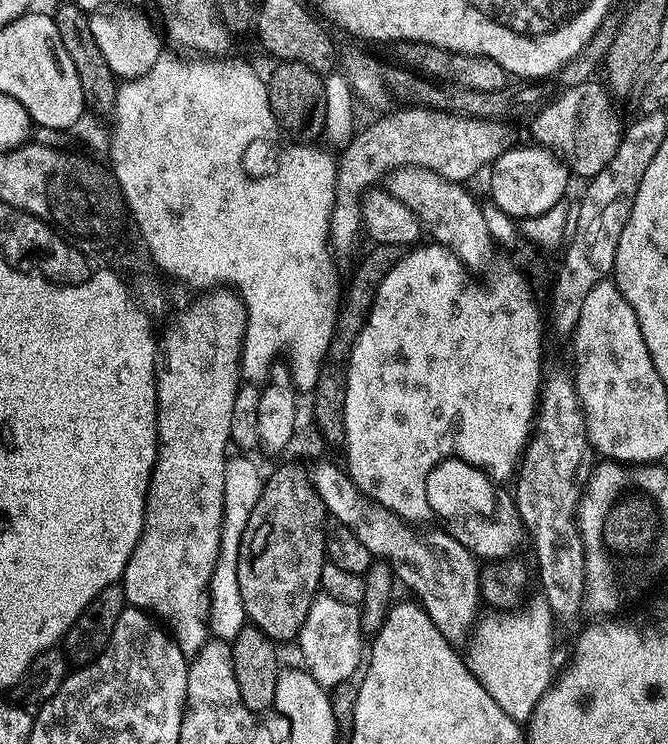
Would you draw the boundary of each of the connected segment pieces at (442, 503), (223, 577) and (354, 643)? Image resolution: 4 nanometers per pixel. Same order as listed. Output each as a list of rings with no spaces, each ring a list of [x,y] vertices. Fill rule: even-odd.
[[[453,458],[443,460],[437,468],[430,470],[424,483],[424,498],[437,517],[448,520],[445,529],[456,541],[476,559],[491,562],[513,557],[526,540],[515,497],[500,488],[503,487],[494,483],[480,468]]]
[[[240,454],[237,460],[227,461],[228,469],[224,475],[224,525],[222,526],[222,538],[220,539],[220,557],[216,563],[216,569],[212,575],[210,585],[210,612],[214,617],[214,636],[218,640],[235,640],[236,635],[246,627],[246,617],[242,606],[242,590],[238,590],[238,550],[242,542],[242,534],[246,530],[246,522],[250,522],[250,510],[254,510],[258,498],[264,489],[265,477],[260,476],[260,468],[252,460],[247,460],[247,455]]]
[[[317,595],[306,614],[306,622],[302,622],[302,630],[298,637],[299,644],[300,652],[308,663],[305,664],[306,671],[325,690],[349,683],[357,675],[362,664],[362,657],[366,652],[366,640],[360,630],[359,607],[350,602],[338,602],[338,598]],[[356,667],[358,667],[357,672]]]

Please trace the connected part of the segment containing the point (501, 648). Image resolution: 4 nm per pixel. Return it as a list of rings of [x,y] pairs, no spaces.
[[[536,594],[531,600],[519,610],[500,610],[495,614],[479,621],[475,627],[474,637],[471,639],[472,654],[468,656],[468,669],[478,678],[478,682],[514,718],[517,722],[527,722],[532,718],[532,711],[538,706],[542,694],[551,688],[554,683],[554,672],[552,676],[552,607],[544,601],[543,595]]]

